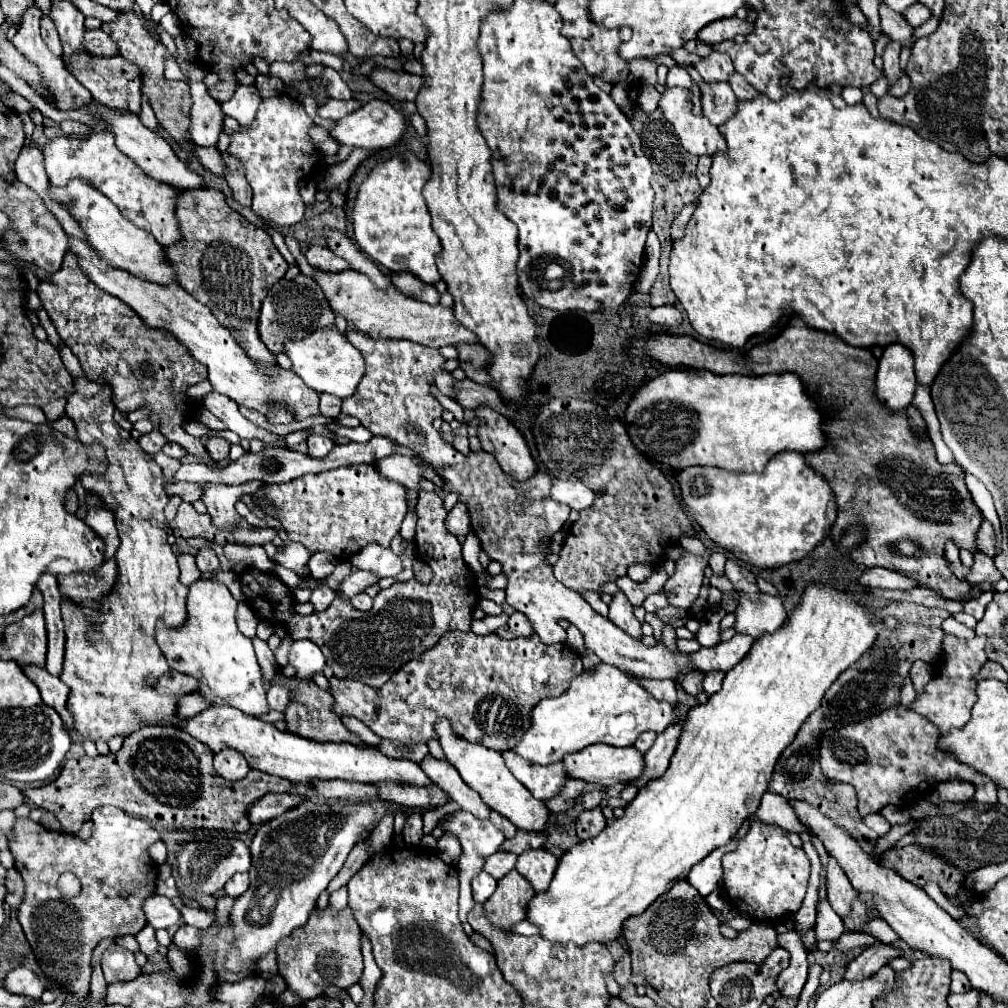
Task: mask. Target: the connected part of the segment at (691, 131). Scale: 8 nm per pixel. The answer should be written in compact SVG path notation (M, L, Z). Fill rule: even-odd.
M669 88L661 100L659 108L665 118L673 124L681 146L695 156L713 156L717 152L727 152L725 138L705 116L693 116L693 104L687 100L683 88Z

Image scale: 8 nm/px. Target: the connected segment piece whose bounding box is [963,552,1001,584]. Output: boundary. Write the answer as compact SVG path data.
M979 552L975 554L975 562L969 570L969 574L963 578L967 584L983 584L983 582L997 582L1001 580L1001 574L997 572L997 568L993 568L993 558L985 558Z

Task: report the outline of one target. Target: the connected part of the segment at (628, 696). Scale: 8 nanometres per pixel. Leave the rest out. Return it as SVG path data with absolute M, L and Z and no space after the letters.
M599 664L595 672L583 672L573 678L569 690L561 696L545 698L533 708L531 728L515 752L529 762L553 764L565 754L579 752L591 744L633 746L639 734L647 730L659 734L675 722L679 722L679 714L669 702L655 700L619 668Z

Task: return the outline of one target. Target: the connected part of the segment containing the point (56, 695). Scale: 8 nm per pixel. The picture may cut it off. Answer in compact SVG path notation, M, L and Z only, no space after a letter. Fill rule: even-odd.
M27 666L23 668L25 676L39 688L41 698L47 706L55 708L59 712L59 716L63 718L63 722L71 720L71 714L67 710L67 696L69 696L69 686L63 684L57 676L51 676L45 668L37 668L37 666Z

